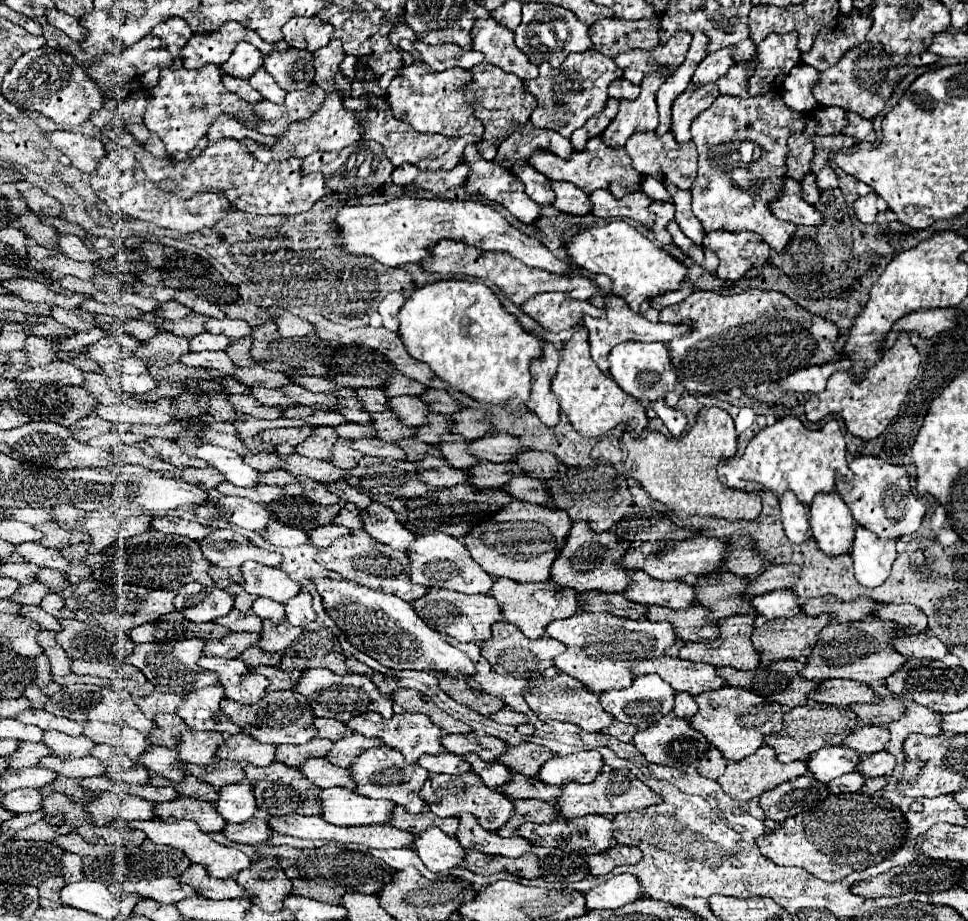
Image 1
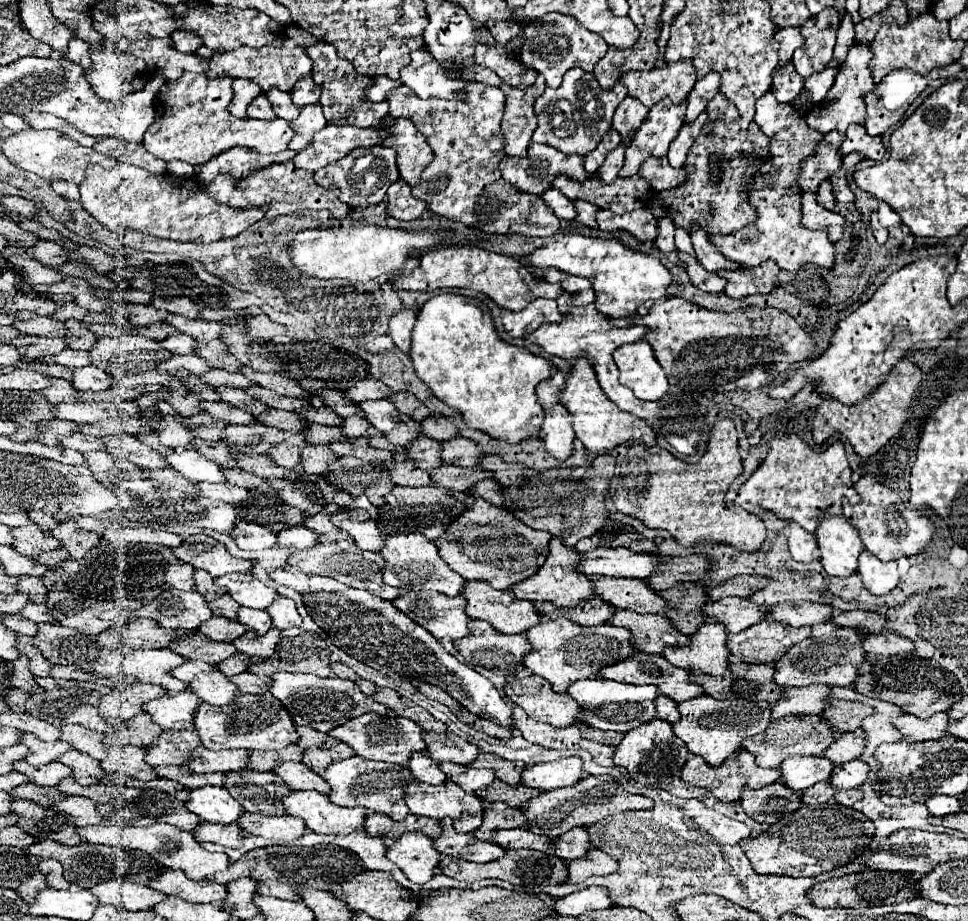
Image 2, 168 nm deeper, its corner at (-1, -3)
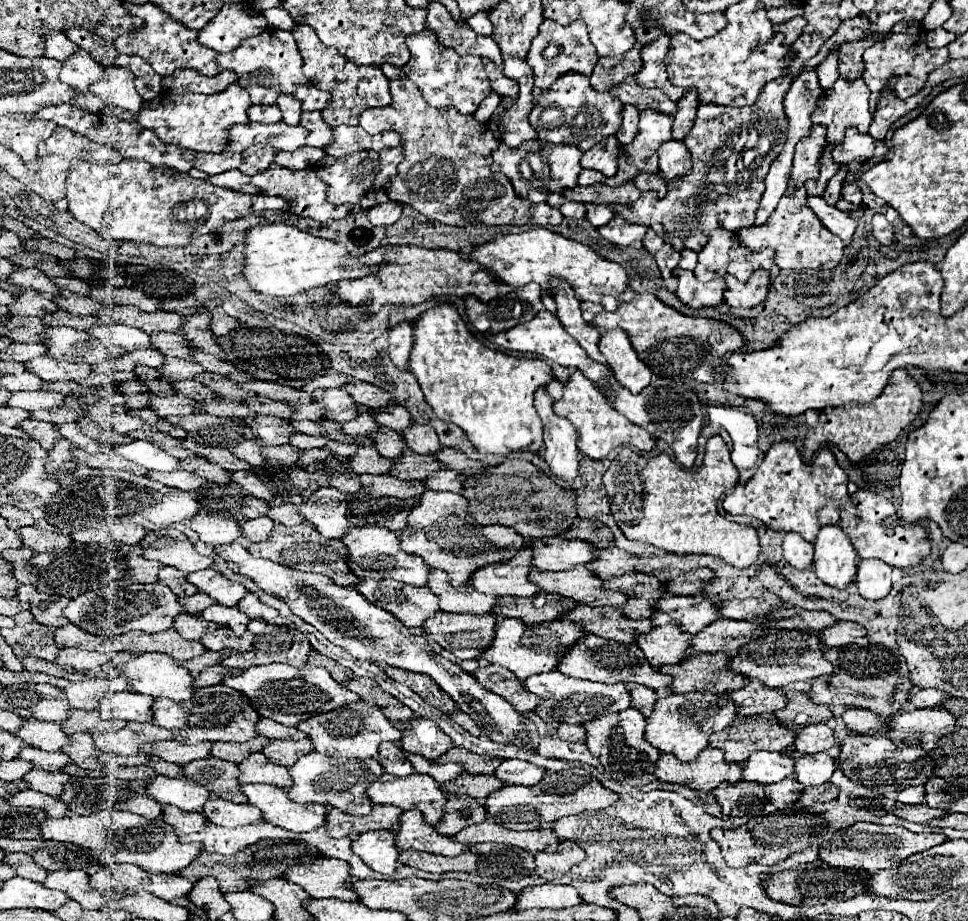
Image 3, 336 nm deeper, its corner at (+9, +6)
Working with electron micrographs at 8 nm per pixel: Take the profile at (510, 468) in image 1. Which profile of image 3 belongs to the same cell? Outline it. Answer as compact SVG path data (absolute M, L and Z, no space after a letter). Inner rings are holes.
M405 450L403 458L395 462L395 468L391 470L391 474L401 480L423 480L431 472L437 472L441 468L443 464L439 464L439 460L435 460L433 456L415 454L413 450Z

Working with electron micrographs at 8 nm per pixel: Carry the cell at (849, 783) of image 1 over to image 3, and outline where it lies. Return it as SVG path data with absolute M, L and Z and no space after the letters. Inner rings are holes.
M795 778L781 780L777 784L767 784L767 796L773 804L777 804L779 810L783 810L789 804L795 804L801 798L803 786Z

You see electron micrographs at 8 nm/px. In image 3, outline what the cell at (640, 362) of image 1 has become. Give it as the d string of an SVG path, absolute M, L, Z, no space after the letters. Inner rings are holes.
M617 328L607 330L599 340L599 350L613 368L617 382L631 390L631 394L639 394L645 386L649 386L651 370L643 360L639 360L627 332Z

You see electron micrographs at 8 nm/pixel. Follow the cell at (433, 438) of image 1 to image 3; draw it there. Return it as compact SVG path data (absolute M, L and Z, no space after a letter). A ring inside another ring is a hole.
M361 408L359 410L359 418L353 420L353 422L347 422L347 424L341 424L341 430L345 434L373 434L379 430L379 424L375 424L375 410L371 408Z

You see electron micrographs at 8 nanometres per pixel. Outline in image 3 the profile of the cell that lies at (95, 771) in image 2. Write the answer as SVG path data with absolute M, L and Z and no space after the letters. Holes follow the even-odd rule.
M27 746L23 750L23 754L19 754L19 758L29 760L43 770L55 770L55 772L63 770L65 766L71 764L71 758L65 752L43 752L43 750L33 748L33 746Z

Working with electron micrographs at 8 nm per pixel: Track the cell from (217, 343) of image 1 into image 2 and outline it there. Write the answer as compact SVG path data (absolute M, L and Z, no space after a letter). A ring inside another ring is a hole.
M175 333L171 337L165 337L163 341L159 341L159 347L169 351L169 353L177 353L177 355L189 355L195 351L195 343L191 337L183 335L183 333Z

